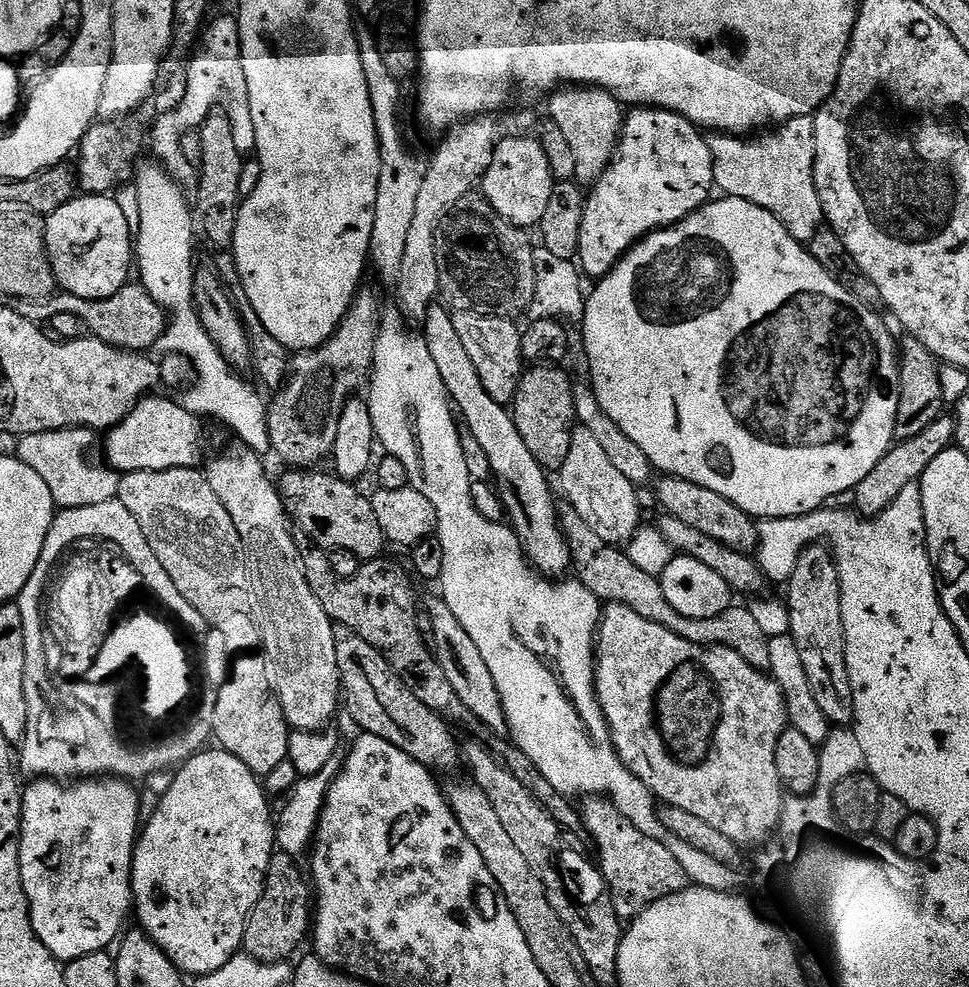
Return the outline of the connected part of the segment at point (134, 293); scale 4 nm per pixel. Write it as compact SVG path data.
M129 282L122 290L118 290L118 294L102 300L87 300L61 291L46 300L16 300L14 307L18 314L22 314L22 318L41 326L47 325L54 318L54 314L75 314L82 318L82 322L86 322L86 330L91 339L101 340L112 348L121 348L124 352L141 354L152 350L148 348L154 347L163 338L170 323L164 307L154 302L154 298L150 298L144 285L139 282Z

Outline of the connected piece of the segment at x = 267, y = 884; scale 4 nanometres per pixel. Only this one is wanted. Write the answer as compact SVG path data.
M283 854L273 855L268 867L268 878L264 881L264 893L260 895L260 901L254 906L254 910L248 916L246 930L244 931L243 951L263 964L282 964L291 961L292 955L300 948L304 935L309 935L310 921L314 912L310 907L310 884L300 873L299 863L295 859Z

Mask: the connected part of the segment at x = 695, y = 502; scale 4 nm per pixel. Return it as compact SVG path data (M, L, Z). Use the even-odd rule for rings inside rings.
M661 475L659 479L656 484L656 500L664 507L663 511L667 515L678 518L678 522L686 522L686 526L692 526L699 533L706 534L706 538L712 538L730 550L755 553L760 542L756 534L757 521L734 506L734 502L722 498L722 494L714 494L714 490L706 490L706 486L686 482L677 476Z

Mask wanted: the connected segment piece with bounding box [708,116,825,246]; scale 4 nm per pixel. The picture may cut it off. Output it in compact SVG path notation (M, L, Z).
M799 116L786 124L779 125L775 129L773 136L764 136L761 140L748 140L752 138L741 138L736 134L716 134L708 140L708 145L712 151L712 161L714 162L714 178L716 179L715 187L721 188L724 196L733 196L734 198L742 198L746 202L754 202L754 206L762 206L762 210L766 210L770 214L774 214L774 218L778 218L778 222L782 222L782 226L793 238L799 243L807 246L818 229L825 223L824 211L822 210L822 202L818 198L818 190L814 182L814 158L816 157L816 121L812 116Z

